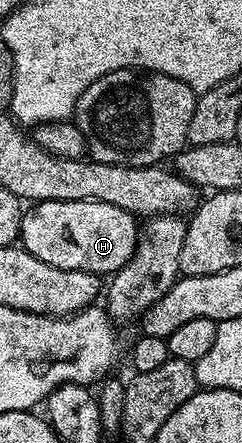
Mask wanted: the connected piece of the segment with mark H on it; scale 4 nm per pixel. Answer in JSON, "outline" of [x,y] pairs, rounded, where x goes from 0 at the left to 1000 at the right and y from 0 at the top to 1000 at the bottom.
{"outline":[[[169,451],[132,470],[145,472],[116,476],[87,501],[74,549],[107,569],[136,573],[136,582],[202,591],[202,600],[236,600],[252,609],[471,619],[508,607],[533,582],[550,582],[583,506],[545,479],[500,474],[500,465],[380,451]]]}

